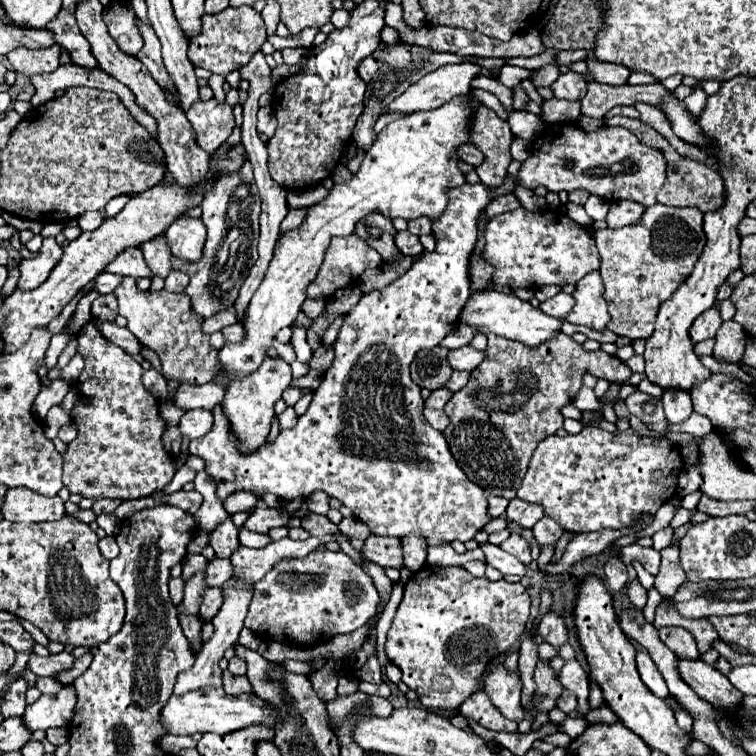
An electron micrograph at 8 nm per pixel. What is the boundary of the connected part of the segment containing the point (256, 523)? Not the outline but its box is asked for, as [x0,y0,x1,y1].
[242,500,290,534]

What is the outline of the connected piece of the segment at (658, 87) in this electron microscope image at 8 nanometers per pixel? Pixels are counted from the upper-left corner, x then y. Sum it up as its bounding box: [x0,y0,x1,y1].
[582,82,674,118]

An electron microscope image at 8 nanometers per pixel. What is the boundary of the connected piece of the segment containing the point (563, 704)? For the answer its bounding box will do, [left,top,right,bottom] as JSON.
[556,690,576,712]

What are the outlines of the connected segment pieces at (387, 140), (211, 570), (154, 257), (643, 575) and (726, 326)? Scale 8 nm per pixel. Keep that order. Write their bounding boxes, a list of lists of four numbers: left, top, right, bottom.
[[218,96,480,378],[206,558,232,586],[142,238,170,278],[632,560,654,590],[714,320,746,362]]

